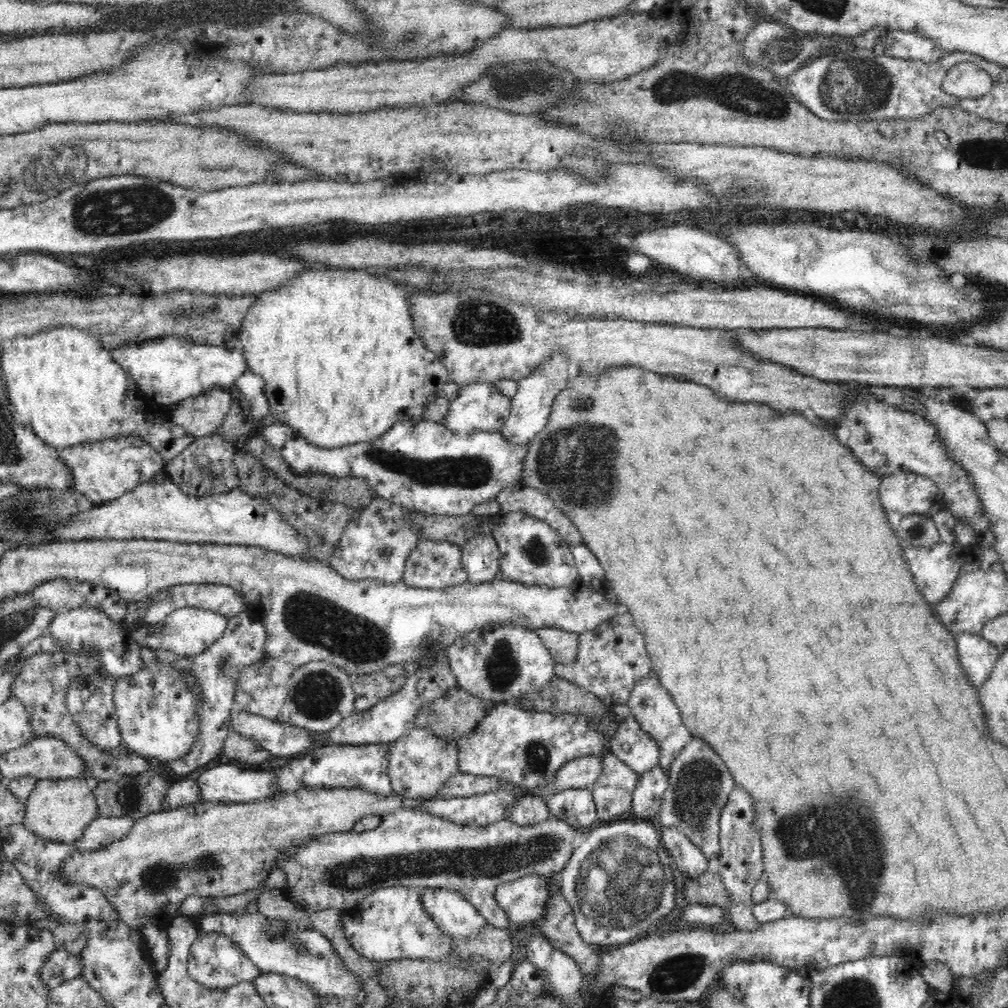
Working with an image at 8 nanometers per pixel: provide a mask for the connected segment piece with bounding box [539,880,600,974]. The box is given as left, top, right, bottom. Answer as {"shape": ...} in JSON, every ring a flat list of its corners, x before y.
{"shape":[[559,882,552,884,548,908,541,917,540,926,550,942,559,950,568,953,579,963,585,974,592,972,600,953,590,948,576,928,575,917,568,901,560,893]]}

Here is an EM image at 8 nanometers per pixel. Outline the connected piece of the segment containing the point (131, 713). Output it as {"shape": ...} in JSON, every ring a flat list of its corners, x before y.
{"shape":[[148,646,141,647,140,654,147,667,138,674,121,677,116,688,120,742,130,752,169,763,186,754,196,738,196,701,194,693,184,687,186,680,193,678,156,663,155,651]]}

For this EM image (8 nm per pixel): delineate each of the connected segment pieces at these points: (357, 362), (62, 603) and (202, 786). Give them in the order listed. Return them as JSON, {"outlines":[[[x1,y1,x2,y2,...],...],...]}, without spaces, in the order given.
{"outlines":[[[314,266,296,270,296,274,292,274,292,278,288,278,286,282,260,290,258,295,254,295,253,306,248,310,241,325,240,345,250,363,250,371,262,376,266,381,270,410,279,417,279,422,298,429,308,441,328,449,379,438,394,422,400,420,422,420,424,404,434,400,436,392,443,390,444,385,449,382,449,373,441,358,427,347,428,343,424,341,424,337,420,337,416,329,412,298,420,296,419,291,407,283,396,281,396,278,388,276,384,271]],[[58,579,55,581,48,581,38,586,34,592,36,602,44,606,51,606,57,608,58,612,62,609,76,608,80,604,91,604,92,606,99,606,104,609,104,612,113,621,124,621,128,611,128,604,124,599,120,598,119,592,108,590,103,584,69,581,66,579]],[[214,764,195,778,201,801,222,805,264,801,273,794,275,774,269,771,242,770,233,764]]]}

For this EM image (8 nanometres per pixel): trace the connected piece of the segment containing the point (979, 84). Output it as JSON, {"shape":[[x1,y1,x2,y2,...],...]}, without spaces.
{"shape":[[969,59,947,72,942,90,958,99,980,98,993,87,992,77]]}

